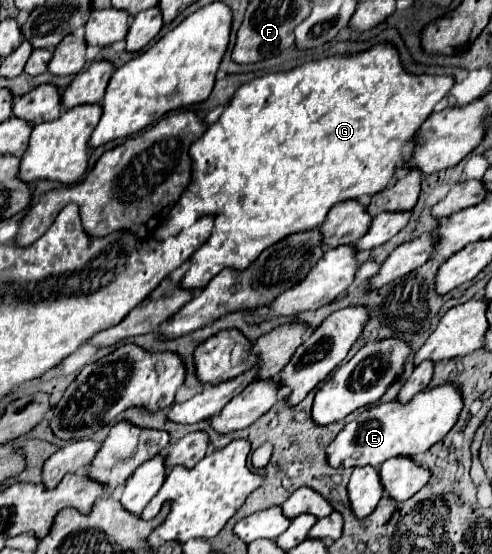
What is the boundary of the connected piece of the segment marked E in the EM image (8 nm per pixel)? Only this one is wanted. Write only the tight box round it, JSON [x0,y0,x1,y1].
[328,384,464,468]

